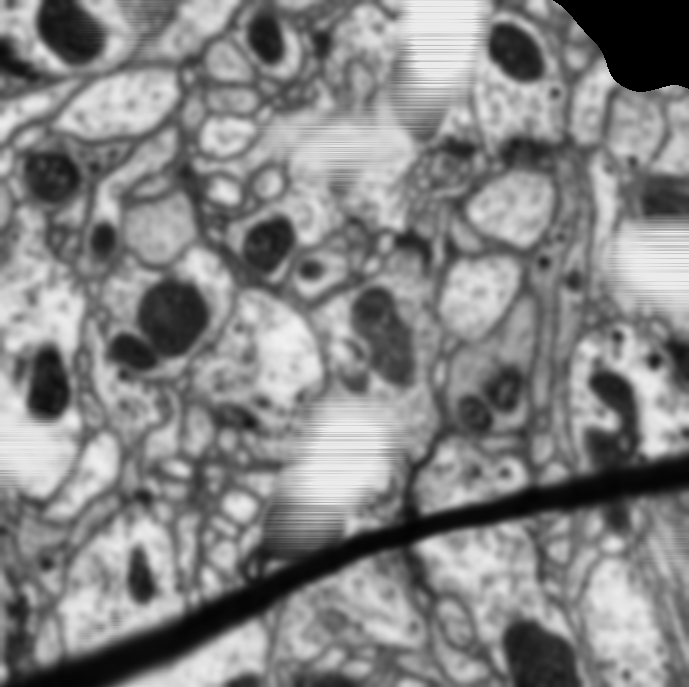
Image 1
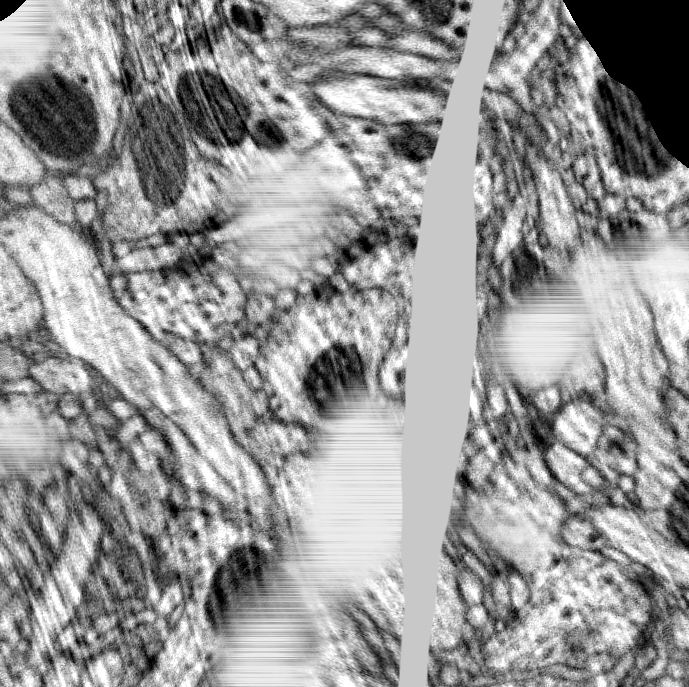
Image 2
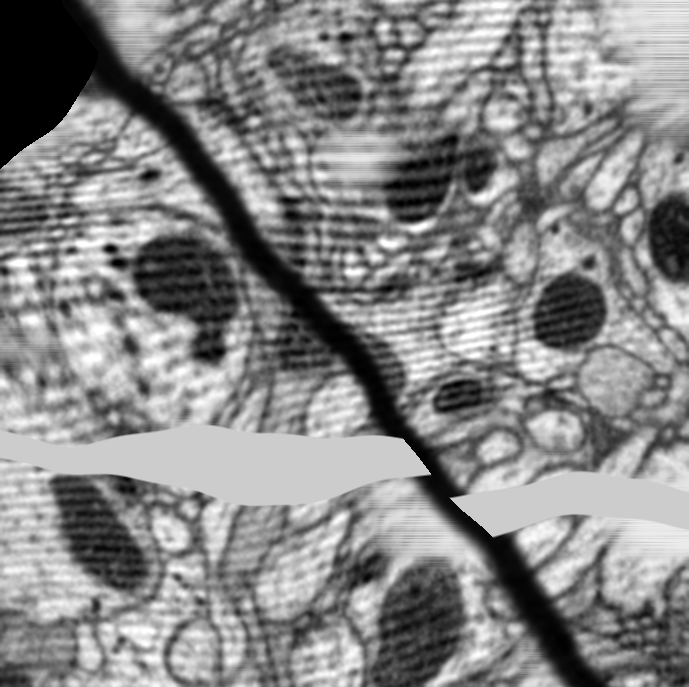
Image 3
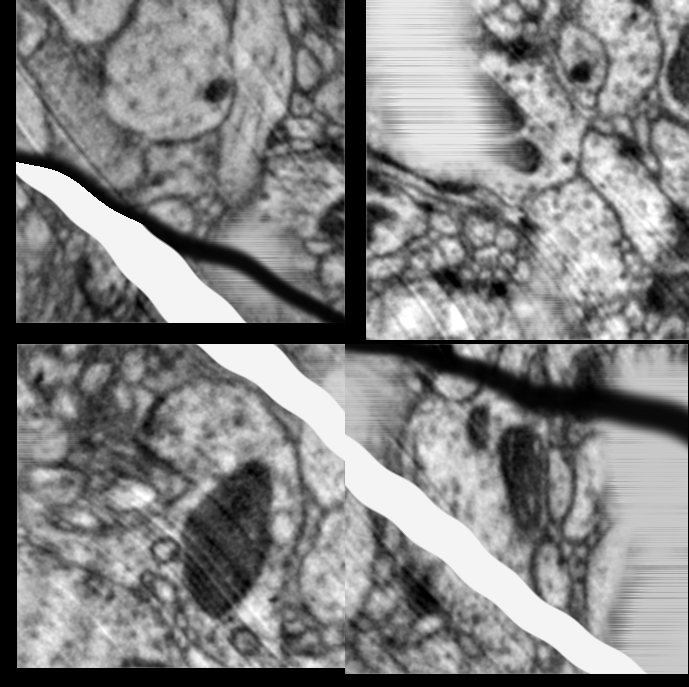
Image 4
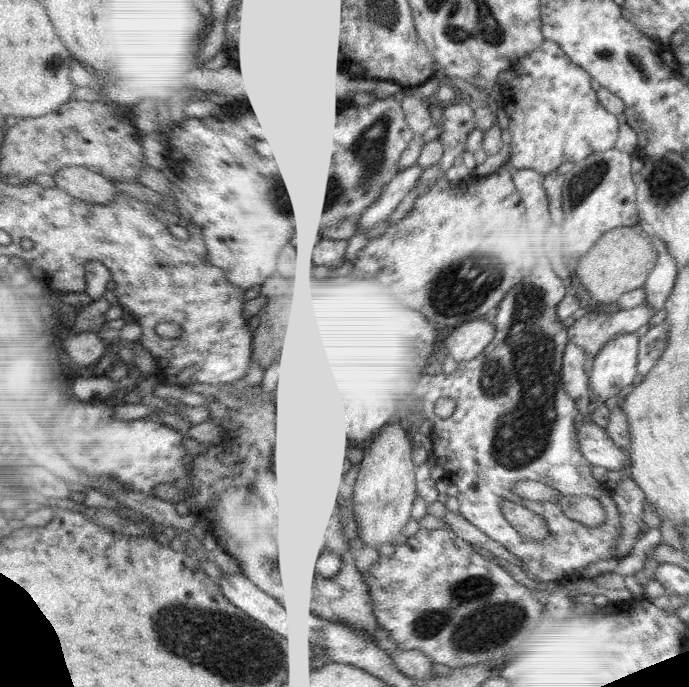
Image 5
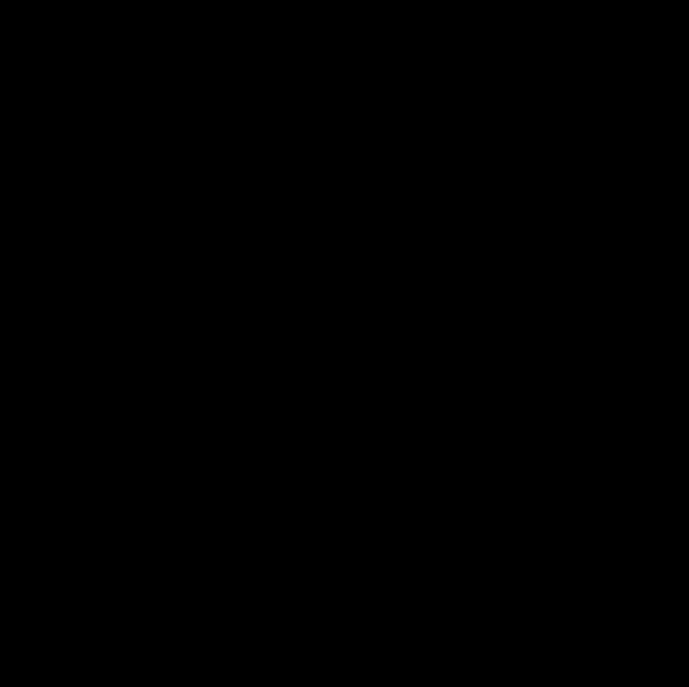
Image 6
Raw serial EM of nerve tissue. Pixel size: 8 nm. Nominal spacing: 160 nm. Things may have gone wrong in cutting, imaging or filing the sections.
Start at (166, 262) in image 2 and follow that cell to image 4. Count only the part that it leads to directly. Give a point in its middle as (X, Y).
(298, 127)

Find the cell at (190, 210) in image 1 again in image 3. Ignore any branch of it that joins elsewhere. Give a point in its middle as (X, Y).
(609, 381)

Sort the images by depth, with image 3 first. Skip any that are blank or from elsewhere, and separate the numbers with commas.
3, 1, 5, 4, 2

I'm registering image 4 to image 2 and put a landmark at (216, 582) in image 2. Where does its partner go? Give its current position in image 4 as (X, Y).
(205, 506)

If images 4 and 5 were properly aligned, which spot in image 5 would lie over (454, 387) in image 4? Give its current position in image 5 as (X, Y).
(469, 340)

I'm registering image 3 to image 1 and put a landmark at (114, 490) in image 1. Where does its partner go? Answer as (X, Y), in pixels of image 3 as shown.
(606, 138)

